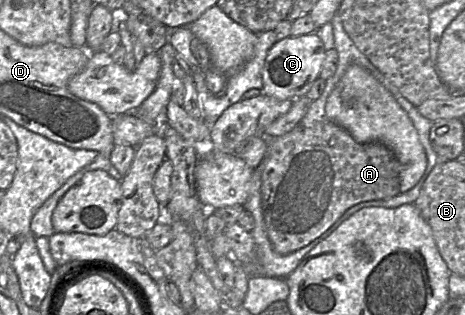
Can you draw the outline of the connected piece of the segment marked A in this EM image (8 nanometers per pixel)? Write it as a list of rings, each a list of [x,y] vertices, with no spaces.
[[[330,121],[317,123],[310,128],[298,125],[282,136],[270,137],[268,139],[265,157],[256,169],[260,172],[259,195],[262,200],[262,213],[267,235],[272,243],[273,249],[282,255],[293,253],[307,246],[327,231],[350,207],[366,201],[386,200],[401,193],[399,163],[393,152],[380,142],[357,143],[345,129]]]

